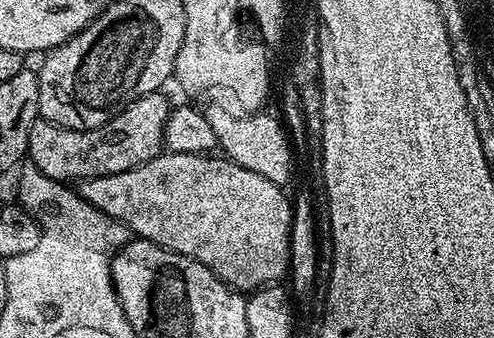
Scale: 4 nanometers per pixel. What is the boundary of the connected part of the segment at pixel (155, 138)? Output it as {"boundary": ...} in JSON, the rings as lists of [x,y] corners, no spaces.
{"boundary":[[[155,91],[135,99],[124,111],[120,111],[106,125],[89,131],[75,131],[69,127],[60,127],[48,119],[37,118],[30,129],[27,158],[48,179],[61,181],[79,181],[90,177],[106,177],[110,173],[122,173],[126,169],[141,167],[146,161],[156,158],[164,147],[164,126],[168,120],[170,102],[164,93]]]}

